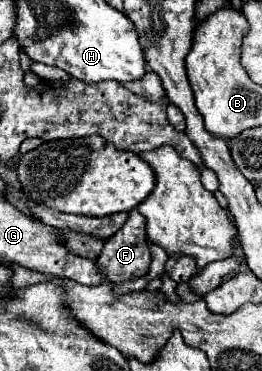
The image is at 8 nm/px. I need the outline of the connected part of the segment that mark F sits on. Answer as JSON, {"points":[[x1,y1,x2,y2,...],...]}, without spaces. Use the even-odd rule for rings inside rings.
{"points":[[138,209,128,211,124,227,114,233,114,237,106,239,96,267,114,285,148,273,150,251,146,243,146,221]]}

